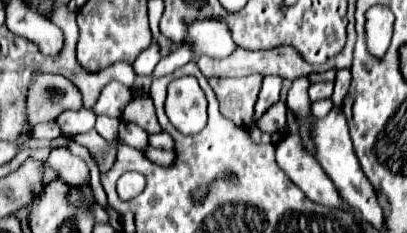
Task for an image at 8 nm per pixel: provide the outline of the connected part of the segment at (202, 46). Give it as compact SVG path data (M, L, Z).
M201 20L191 24L187 42L195 44L195 56L207 54L211 58L227 58L237 48L227 26L219 20Z

